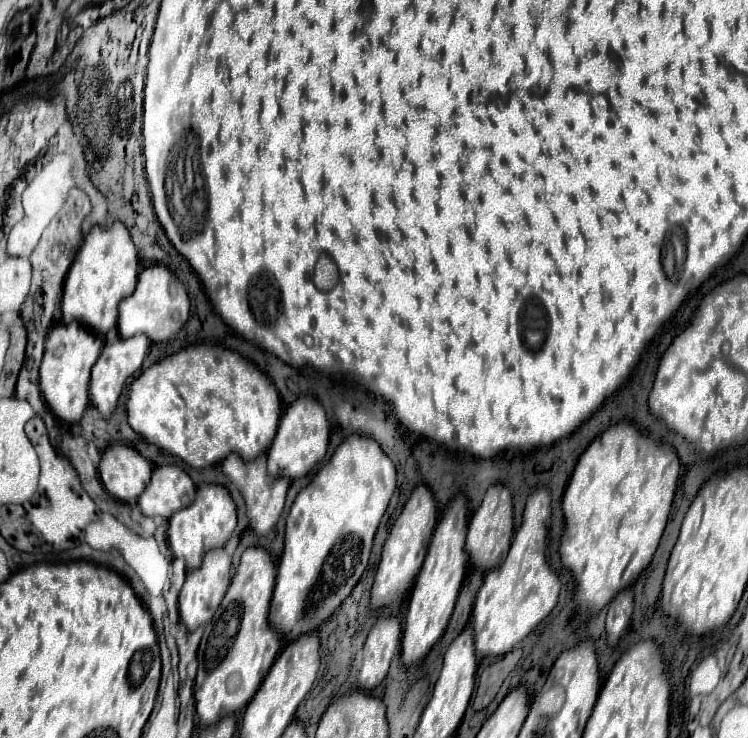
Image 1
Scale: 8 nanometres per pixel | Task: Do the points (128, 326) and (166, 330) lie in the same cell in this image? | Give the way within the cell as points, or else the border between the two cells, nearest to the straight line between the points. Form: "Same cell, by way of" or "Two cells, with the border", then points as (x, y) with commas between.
Same cell, by way of (149, 321)

